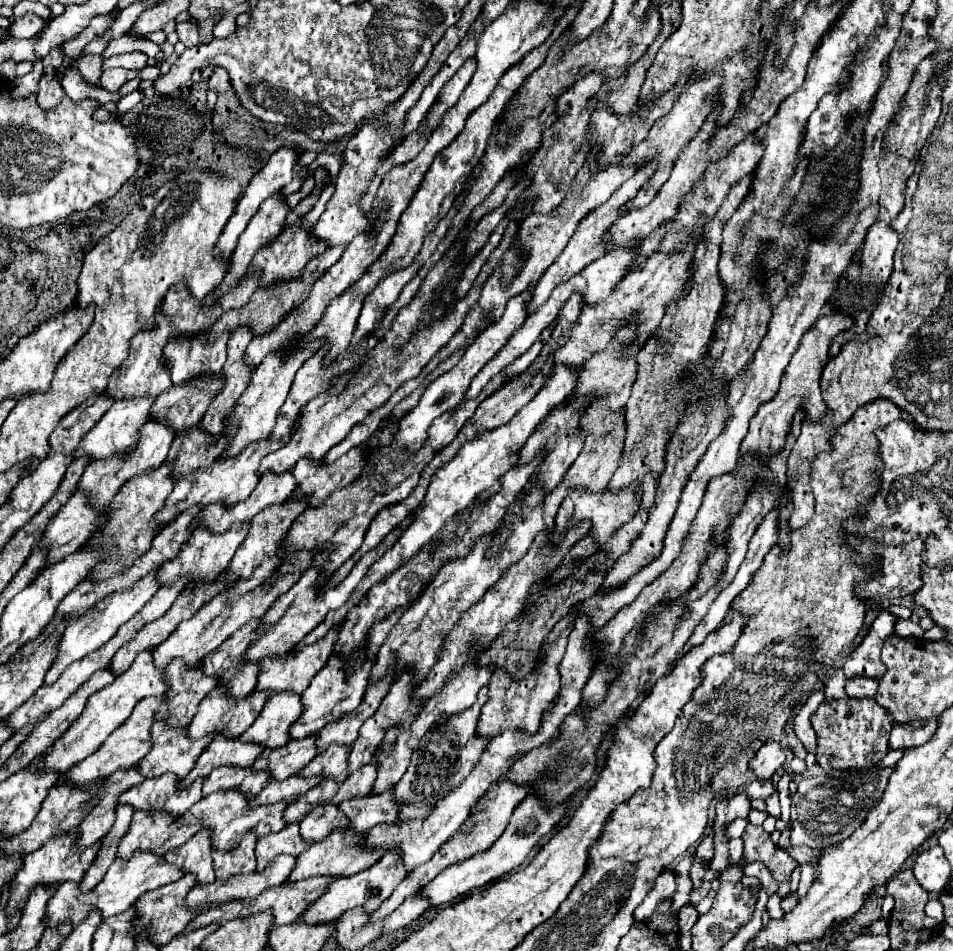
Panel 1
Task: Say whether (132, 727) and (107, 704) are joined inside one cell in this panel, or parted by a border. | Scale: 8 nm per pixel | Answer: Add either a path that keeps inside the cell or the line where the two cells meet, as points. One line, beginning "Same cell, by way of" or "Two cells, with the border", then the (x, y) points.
Two cells, with the border (63, 772), (81, 763), (87, 756), (94, 754), (103, 745), (103, 742), (129, 718), (135, 706), (143, 698), (147, 698), (147, 696), (164, 697)

